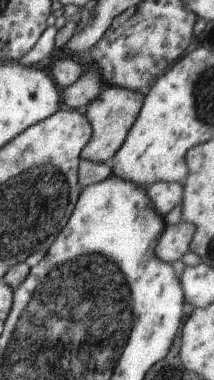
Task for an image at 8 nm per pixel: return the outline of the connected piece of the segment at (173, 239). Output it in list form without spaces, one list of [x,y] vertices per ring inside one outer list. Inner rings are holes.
[[[181,221],[167,225],[156,243],[156,254],[162,262],[173,263],[190,251],[190,244],[196,232],[196,225]]]

